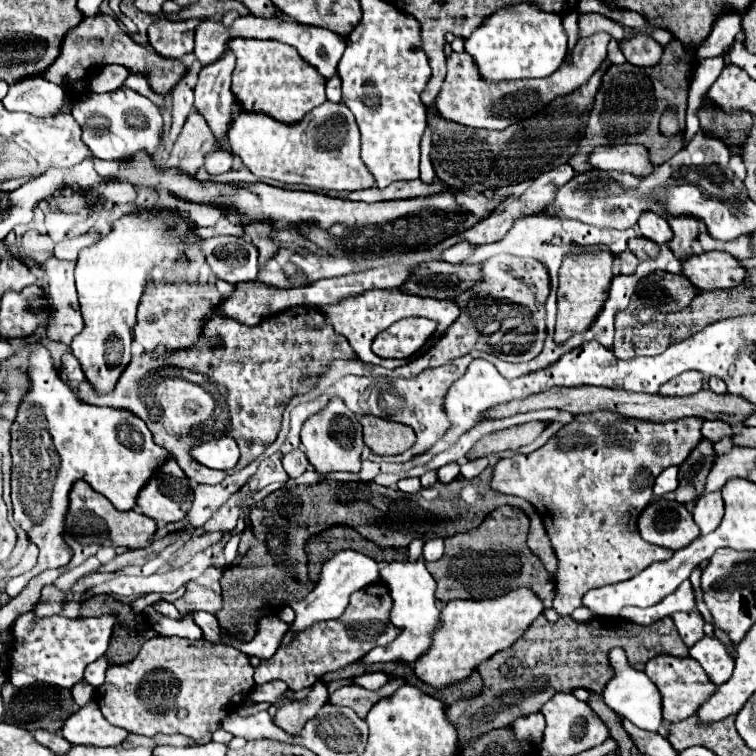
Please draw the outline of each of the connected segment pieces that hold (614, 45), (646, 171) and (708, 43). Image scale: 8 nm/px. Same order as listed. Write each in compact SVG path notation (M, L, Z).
M611 39L608 45L608 59L613 64L623 64L626 62L626 58L623 53L619 50L618 42L614 39Z
M624 144L624 146L598 146L588 156L592 168L598 170L618 170L630 172L638 178L650 176L654 172L654 164L650 162L648 148L638 144Z
M732 10L720 14L720 20L716 18L716 22L712 24L710 36L704 40L704 44L700 44L698 58L728 54L728 50L734 42L734 36L740 32L740 16L742 14L732 12Z

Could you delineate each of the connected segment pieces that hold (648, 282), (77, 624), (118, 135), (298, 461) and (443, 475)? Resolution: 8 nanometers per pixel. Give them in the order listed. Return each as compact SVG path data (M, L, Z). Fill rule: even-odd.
M654 272L640 280L636 294L646 306L656 306L662 312L678 312L696 296L696 288L682 274Z
M32 612L18 616L12 626L16 640L8 648L8 658L10 658L8 678L16 688L32 686L36 682L46 682L60 688L72 688L76 682L82 680L86 666L104 656L114 622L116 618L108 614L98 618L74 618L74 620L64 616L34 620Z
M118 88L104 94L90 92L74 104L72 116L82 128L82 140L86 142L86 146L90 146L96 158L126 160L138 150L146 150L148 154L154 154L158 148L160 130L162 130L160 110L154 106L154 102L150 102L148 98L140 96L130 88Z
M296 448L296 450L288 452L288 454L282 458L282 464L284 464L284 470L288 472L290 478L298 478L298 476L306 470L308 458L306 458L306 454L304 454L300 448Z
M450 462L450 464L446 464L438 470L438 480L440 482L450 482L450 480L456 480L458 474L460 474L460 466L456 462Z

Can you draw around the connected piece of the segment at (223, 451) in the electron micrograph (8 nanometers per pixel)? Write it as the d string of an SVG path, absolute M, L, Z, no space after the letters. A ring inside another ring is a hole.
M220 436L218 440L204 442L202 446L194 448L194 460L200 460L200 464L214 468L214 470L232 470L240 458L238 444L228 436Z

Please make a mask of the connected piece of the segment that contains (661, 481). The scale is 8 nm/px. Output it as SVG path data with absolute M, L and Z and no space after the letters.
M678 466L666 468L654 482L654 494L664 496L666 492L674 492L678 488Z

